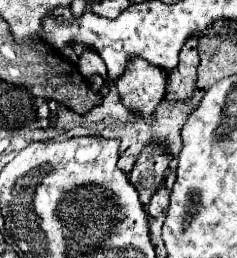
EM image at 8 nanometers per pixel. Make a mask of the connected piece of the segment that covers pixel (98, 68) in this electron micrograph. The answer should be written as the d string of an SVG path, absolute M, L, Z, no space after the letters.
M84 48L80 58L78 58L78 70L84 78L92 76L92 74L100 74L102 78L106 78L106 64L104 60L98 56L96 50L92 48Z

